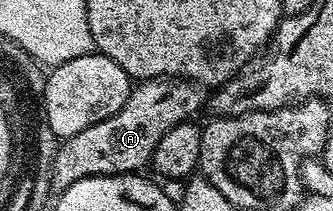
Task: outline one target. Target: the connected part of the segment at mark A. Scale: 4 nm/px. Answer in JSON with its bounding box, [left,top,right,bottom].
[51,77,206,191]

